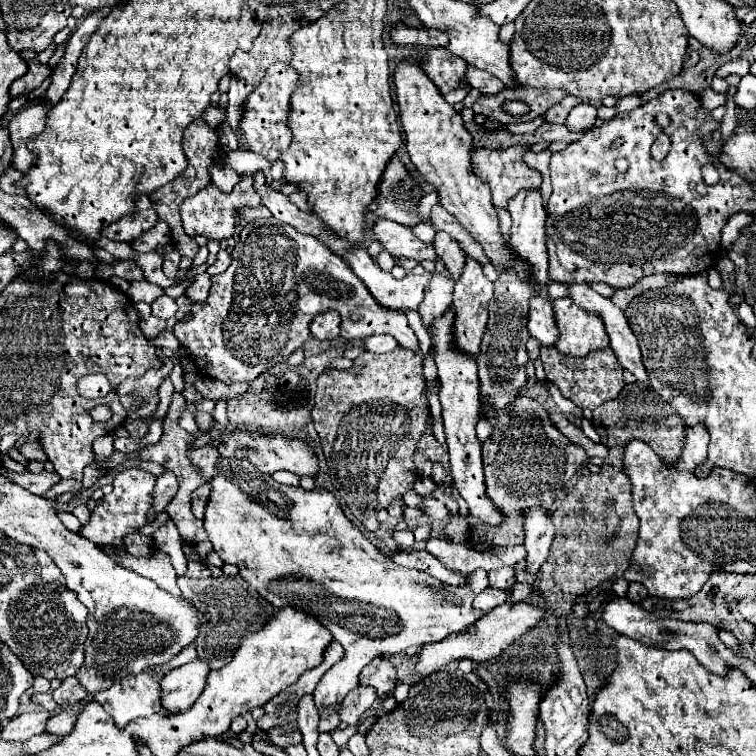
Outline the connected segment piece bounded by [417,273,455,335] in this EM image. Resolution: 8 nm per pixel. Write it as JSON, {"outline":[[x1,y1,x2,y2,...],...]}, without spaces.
{"outline":[[433,273,431,283,427,285,425,301,419,305,417,311,423,319,423,325,425,325,429,335,431,335,431,323,435,319,443,317,453,303,453,285,455,285,453,279,449,279,445,275,439,275,439,273]]}

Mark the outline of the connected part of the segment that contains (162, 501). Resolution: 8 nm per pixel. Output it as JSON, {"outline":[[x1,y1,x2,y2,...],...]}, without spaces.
{"outline":[[165,469,165,473,161,473,157,477,157,483,155,483,155,509,151,509,151,519,153,519,155,511,165,511,165,505,171,501,177,487,179,485,177,485,175,473,171,469]]}

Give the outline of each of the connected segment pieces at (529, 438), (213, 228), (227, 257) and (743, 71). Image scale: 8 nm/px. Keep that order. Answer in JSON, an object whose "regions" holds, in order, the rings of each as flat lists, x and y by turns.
{"regions":[[[521,393,503,411,495,411,493,407,485,409,481,419,491,423,493,427,491,437,483,441,483,469,487,495,507,515,507,523,503,526,484,523,471,526,470,545,477,551,485,551,495,545,521,545,525,537,525,509,551,509,555,497,569,491,579,467,587,463,587,453,583,447,571,443,551,423,549,413,539,401]],[[243,173,239,185,235,185,235,189,229,195,221,193,215,185,211,185,211,187,205,187,203,191,199,191,197,195,185,199,183,207,181,207,181,219,183,219,183,227,185,227,187,235,201,233,201,235,205,235,209,239,217,239,217,241,229,239,235,233,235,209,241,205,257,207,261,203,261,199,259,199,259,195,255,195,251,183,253,183,253,175]],[[219,251,219,253,217,253,217,261,215,261,213,265,209,265,207,273,209,273,209,275,223,273,223,271,229,267,229,263,231,263,231,253,229,253,229,251]],[[745,57,733,59,733,61,729,61,729,63,725,63,723,67,717,69,717,77,727,77,727,75,731,75,731,73,743,77,743,75,747,75,747,73,750,72,750,65,750,62,747,61]]]}

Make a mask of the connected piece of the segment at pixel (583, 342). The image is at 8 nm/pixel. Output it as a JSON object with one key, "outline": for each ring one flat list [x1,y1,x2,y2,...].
{"outline":[[571,299,553,301,553,313,561,333,555,343,559,353,585,357,591,351,609,347,603,321,597,315,589,315,587,311,579,309,575,303,571,303]]}

